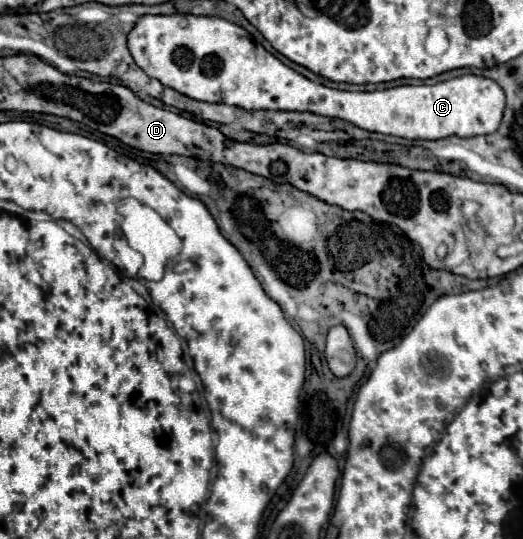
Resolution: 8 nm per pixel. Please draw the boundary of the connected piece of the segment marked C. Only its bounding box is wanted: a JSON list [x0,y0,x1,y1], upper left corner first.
[127,16,505,140]

